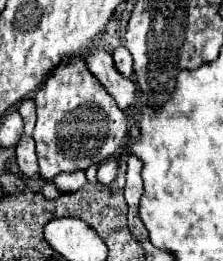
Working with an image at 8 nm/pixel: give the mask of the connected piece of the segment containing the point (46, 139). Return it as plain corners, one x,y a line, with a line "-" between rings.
72,59
56,65
44,85
34,93
36,101
36,155
38,173
44,179
54,179
62,171
78,171
118,155
128,135
128,119
104,85
86,69
84,59

